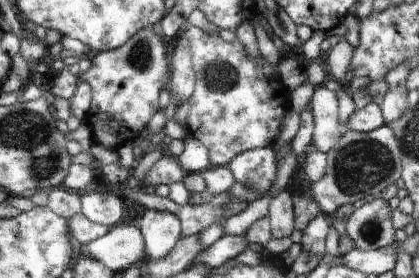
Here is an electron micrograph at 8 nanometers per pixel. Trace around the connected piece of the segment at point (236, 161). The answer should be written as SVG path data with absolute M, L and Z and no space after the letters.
M272 146L250 149L234 157L228 168L235 182L264 195L268 193L277 175L277 155Z

